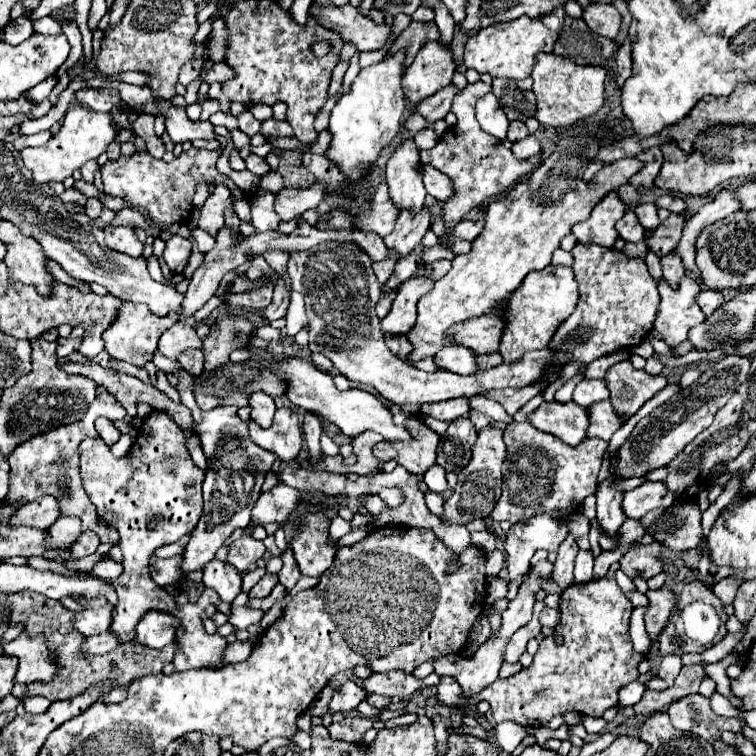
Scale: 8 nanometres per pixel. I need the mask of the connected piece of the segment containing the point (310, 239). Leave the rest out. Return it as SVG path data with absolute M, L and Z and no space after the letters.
M302 223L294 233L290 235L284 235L280 231L266 231L266 233L252 233L252 235L244 235L242 231L234 231L232 227L224 225L218 235L216 235L216 245L212 251L208 251L204 255L204 263L194 271L194 275L190 277L190 283L188 283L188 291L184 295L184 301L182 301L182 317L192 317L198 309L202 309L202 305L216 293L218 289L218 283L222 281L222 277L230 271L234 271L238 265L246 263L250 257L256 257L256 255L264 255L268 251L286 251L286 253L292 253L292 251L304 251L304 249L310 249L322 241L338 241L338 239L352 239L354 243L358 243L362 249L366 249L374 261L382 261L386 259L386 247L384 247L384 241L382 237L376 237L376 235L362 235L362 231L354 231L354 233L346 233L346 231L338 231L338 233L330 233L330 231L318 231L314 227L310 227L308 223Z

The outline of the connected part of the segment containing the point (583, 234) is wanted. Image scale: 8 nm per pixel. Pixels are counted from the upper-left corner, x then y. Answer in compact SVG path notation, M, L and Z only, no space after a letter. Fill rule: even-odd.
M614 191L606 195L606 199L598 203L598 207L594 207L590 219L574 225L572 235L580 243L598 243L602 247L614 247L614 241L620 237L614 225L618 219L622 219L624 211L626 207Z

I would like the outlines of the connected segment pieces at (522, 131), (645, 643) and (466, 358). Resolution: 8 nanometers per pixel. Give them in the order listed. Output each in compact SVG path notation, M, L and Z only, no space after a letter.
M512 121L512 123L510 123L508 139L510 139L512 143L516 143L516 141L520 141L520 139L528 137L528 135L530 135L530 133L528 133L528 129L526 129L526 125L524 125L522 121Z
M641 606L633 609L630 618L630 638L634 650L639 653L648 653L651 649L651 641L645 630L644 614L648 607Z
M444 347L442 351L438 351L438 355L434 355L434 361L440 369L448 369L452 373L458 375L472 375L478 371L478 363L476 363L478 355L474 351L470 351L468 347Z

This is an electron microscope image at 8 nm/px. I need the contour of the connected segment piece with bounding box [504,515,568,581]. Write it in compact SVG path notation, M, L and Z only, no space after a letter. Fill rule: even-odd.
M536 515L526 523L516 523L506 535L506 571L510 581L520 581L530 571L530 559L536 549L546 545L560 545L568 535L564 521L550 519L550 515Z

